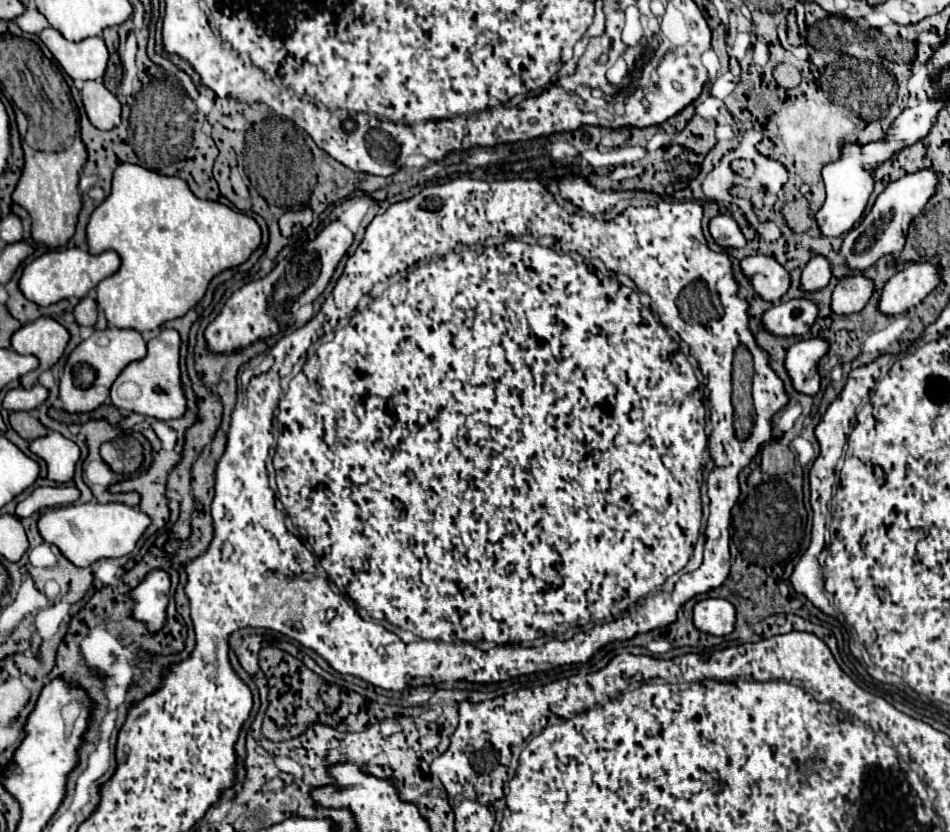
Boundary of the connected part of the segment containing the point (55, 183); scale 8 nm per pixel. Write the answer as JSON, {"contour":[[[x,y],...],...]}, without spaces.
{"contour":[[[77,137],[73,147],[65,151],[43,153],[25,147],[23,175],[13,191],[13,203],[27,209],[31,217],[31,235],[37,243],[47,247],[63,247],[75,233],[77,215],[81,209],[81,197],[77,191],[79,173],[87,163],[87,149]]]}

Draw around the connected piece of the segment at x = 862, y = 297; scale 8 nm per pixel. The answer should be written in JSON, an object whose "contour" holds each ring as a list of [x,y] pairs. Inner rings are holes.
{"contour":[[[865,275],[843,277],[843,279],[839,279],[839,283],[833,291],[831,309],[837,315],[857,313],[867,305],[869,297],[873,295],[873,289],[875,289],[875,283]]]}

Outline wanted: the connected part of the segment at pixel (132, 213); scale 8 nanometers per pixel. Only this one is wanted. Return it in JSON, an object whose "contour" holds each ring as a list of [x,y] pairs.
{"contour":[[[125,163],[119,165],[113,175],[111,195],[89,219],[87,243],[91,253],[117,251],[121,257],[119,271],[97,285],[97,305],[103,309],[111,327],[135,329],[141,333],[155,331],[165,321],[183,317],[191,307],[195,307],[217,273],[249,259],[261,243],[261,229],[249,215],[243,215],[223,203],[195,197],[183,179],[165,177],[145,167]]]}

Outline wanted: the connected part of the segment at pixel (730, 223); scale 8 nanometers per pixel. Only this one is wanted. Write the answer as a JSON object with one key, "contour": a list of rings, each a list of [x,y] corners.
{"contour":[[[717,215],[709,223],[709,231],[721,247],[745,247],[745,243],[747,243],[747,239],[745,239],[743,231],[739,229],[739,223],[733,219],[733,215]]]}

